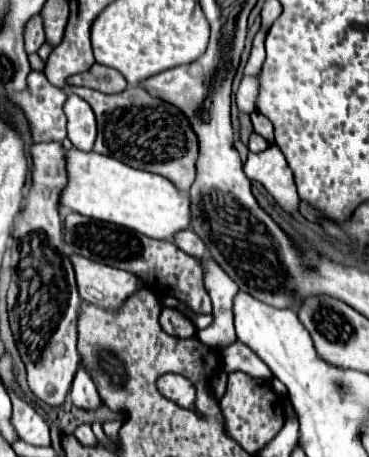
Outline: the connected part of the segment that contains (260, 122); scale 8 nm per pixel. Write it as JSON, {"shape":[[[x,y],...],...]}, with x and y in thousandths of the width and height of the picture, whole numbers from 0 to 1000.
{"shape":[[[683,245],[678,258],[683,258],[683,271],[688,271],[688,289],[705,293],[705,298],[715,298],[732,315],[743,315],[743,280],[737,280],[737,267],[721,254],[710,254],[705,245]]]}

